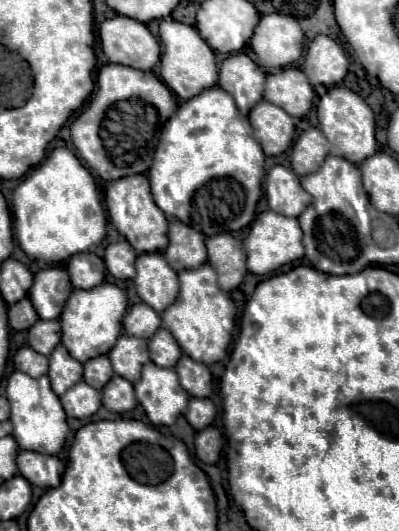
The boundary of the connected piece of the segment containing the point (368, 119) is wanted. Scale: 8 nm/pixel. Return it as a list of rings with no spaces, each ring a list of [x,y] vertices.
[[[345,86],[329,88],[317,104],[317,118],[319,118],[321,132],[327,136],[329,144],[331,144],[331,154],[337,154],[337,156],[341,156],[353,164],[359,164],[361,160],[365,160],[377,152],[373,110],[353,90],[349,90]]]

